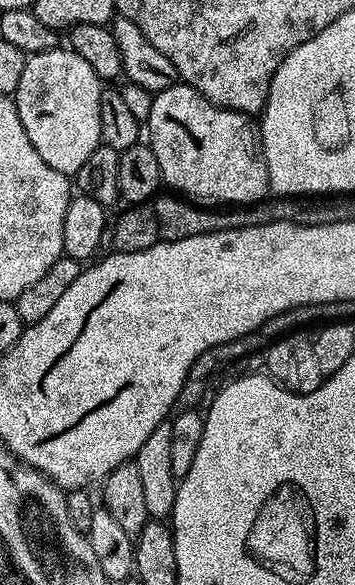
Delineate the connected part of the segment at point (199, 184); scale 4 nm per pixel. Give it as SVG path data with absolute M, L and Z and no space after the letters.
M178 82L153 95L146 140L158 158L161 181L193 201L251 206L269 195L268 163L253 117L211 104L189 84Z

